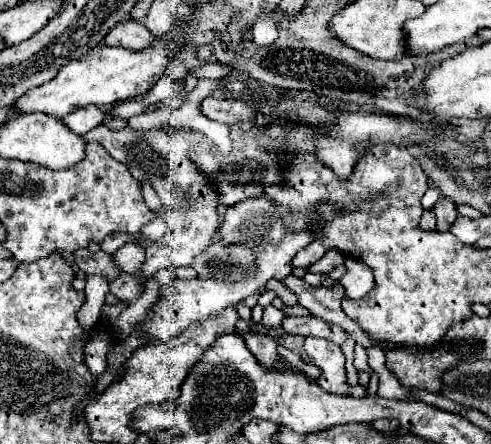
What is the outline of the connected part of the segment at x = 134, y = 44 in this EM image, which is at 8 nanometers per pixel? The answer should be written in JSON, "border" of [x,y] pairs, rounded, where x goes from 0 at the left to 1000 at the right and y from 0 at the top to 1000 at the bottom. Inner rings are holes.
{"border":[[[271,41],[234,54],[210,86],[210,99],[218,104],[251,104],[263,113],[295,113],[299,104],[308,104],[308,95],[312,77],[295,63],[295,54]]]}

